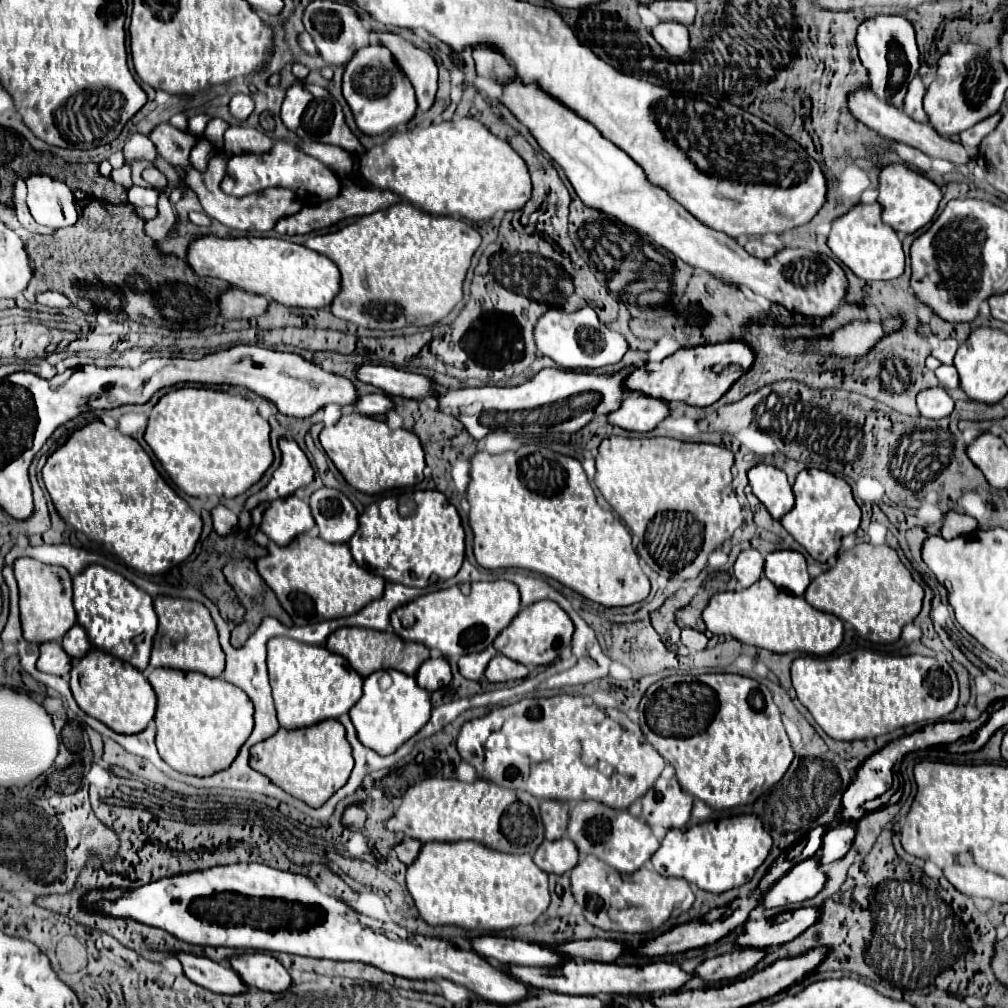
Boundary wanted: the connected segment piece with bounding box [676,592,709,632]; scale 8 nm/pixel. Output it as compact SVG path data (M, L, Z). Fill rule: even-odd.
M705 592L694 596L689 605L681 611L681 617L676 617L677 625L681 629L692 628L704 632L706 626L702 619L702 612L707 606L708 600L708 594L705 594ZM686 623L688 623L688 625L686 625Z

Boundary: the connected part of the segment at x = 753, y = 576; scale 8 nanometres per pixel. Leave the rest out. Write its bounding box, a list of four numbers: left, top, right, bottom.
[734,549,764,587]

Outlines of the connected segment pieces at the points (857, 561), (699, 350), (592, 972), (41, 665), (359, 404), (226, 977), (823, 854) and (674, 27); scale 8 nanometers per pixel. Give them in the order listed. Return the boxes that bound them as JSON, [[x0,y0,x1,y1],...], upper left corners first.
[[804,543,924,643],[626,341,754,407],[504,959,692,995],[38,643,70,677],[354,393,392,415],[174,951,246,995],[816,825,854,865],[652,21,688,55]]

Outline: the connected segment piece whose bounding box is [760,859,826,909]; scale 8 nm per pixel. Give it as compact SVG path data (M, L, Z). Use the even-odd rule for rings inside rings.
M816 859L800 861L786 873L786 877L782 877L782 881L778 881L778 885L774 885L774 889L770 889L770 893L766 893L766 897L762 897L760 907L782 909L790 903L812 899L822 889L824 881L826 877Z

